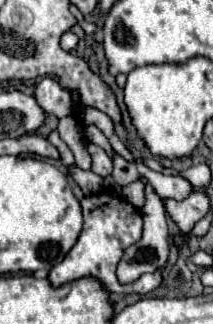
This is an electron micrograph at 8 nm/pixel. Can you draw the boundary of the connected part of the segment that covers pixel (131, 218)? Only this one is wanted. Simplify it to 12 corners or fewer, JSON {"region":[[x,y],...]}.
{"region":[[103,190],[81,200],[83,230],[53,286],[95,276],[109,292],[147,294],[163,268],[119,284],[123,252],[141,240],[143,216]]}

